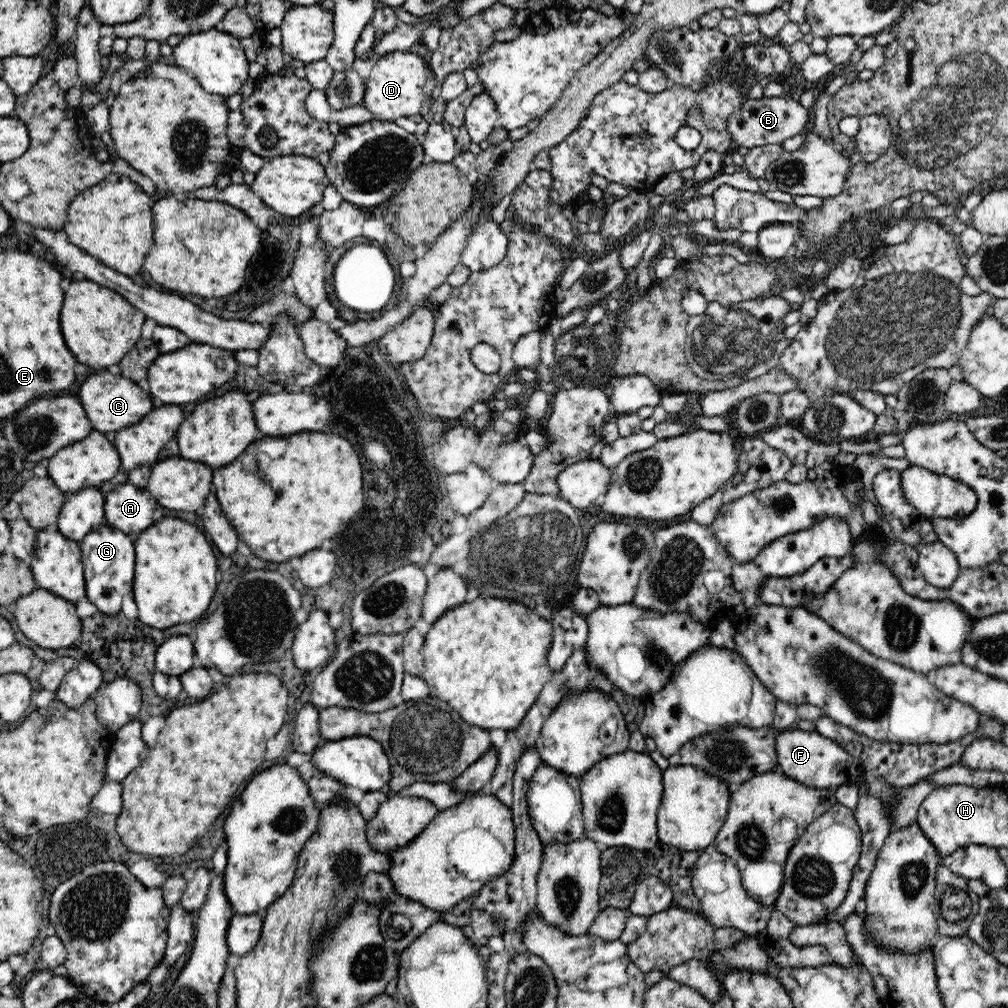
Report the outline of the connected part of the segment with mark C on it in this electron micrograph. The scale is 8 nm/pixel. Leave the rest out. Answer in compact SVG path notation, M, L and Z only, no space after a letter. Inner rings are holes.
M106 370L93 375L80 386L80 402L92 424L93 431L109 433L138 424L150 411L154 410L153 399L135 381L121 374L113 376Z

